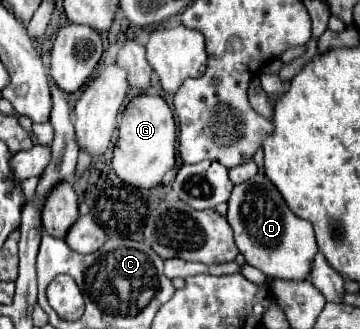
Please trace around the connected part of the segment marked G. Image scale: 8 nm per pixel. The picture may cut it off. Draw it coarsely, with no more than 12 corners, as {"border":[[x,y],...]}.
{"border":[[163,97],[123,111],[115,173],[155,187],[175,165],[175,119]]}

